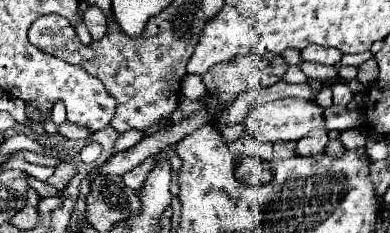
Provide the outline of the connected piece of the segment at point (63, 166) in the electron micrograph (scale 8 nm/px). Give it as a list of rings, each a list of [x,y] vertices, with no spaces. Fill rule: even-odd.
[[[62,162],[57,165],[55,173],[47,179],[47,183],[49,183],[49,185],[53,185],[55,189],[63,191],[76,173],[77,168],[74,164],[71,163],[71,165],[69,165],[69,162]]]

